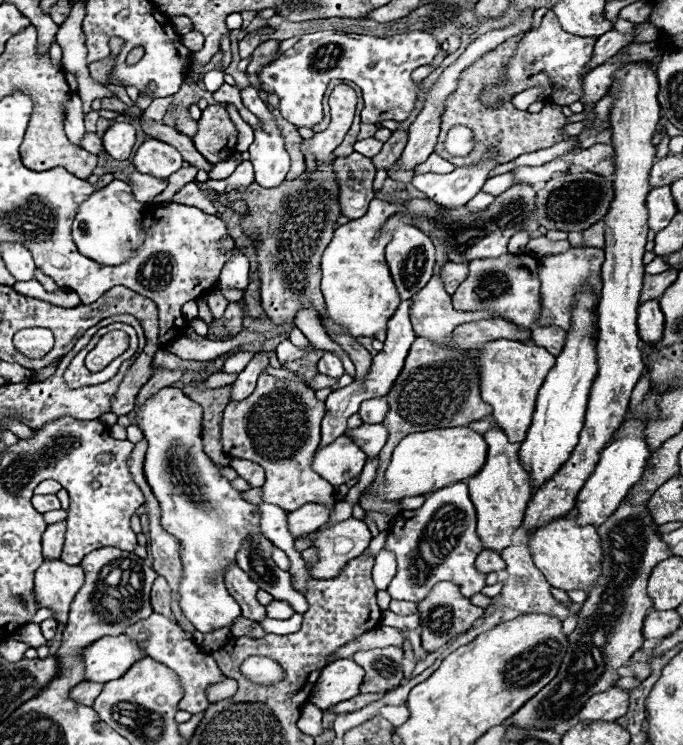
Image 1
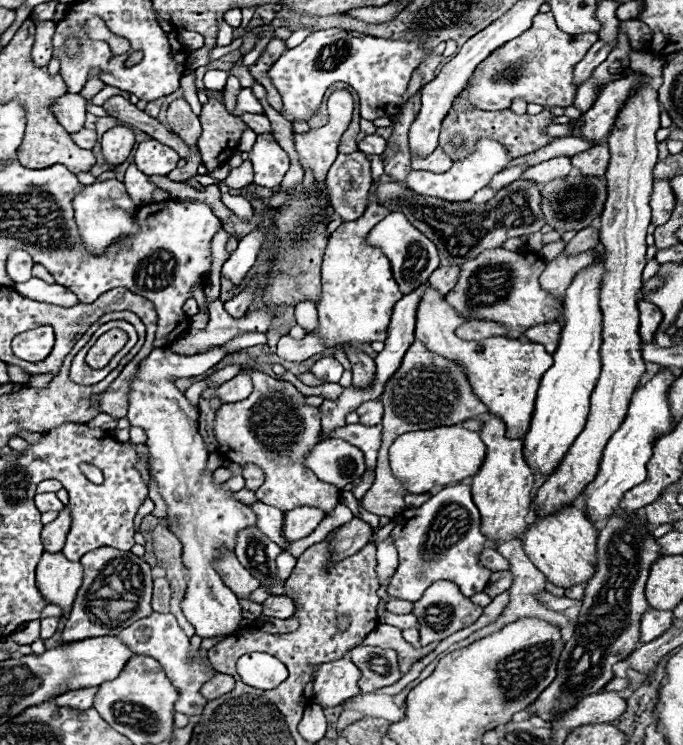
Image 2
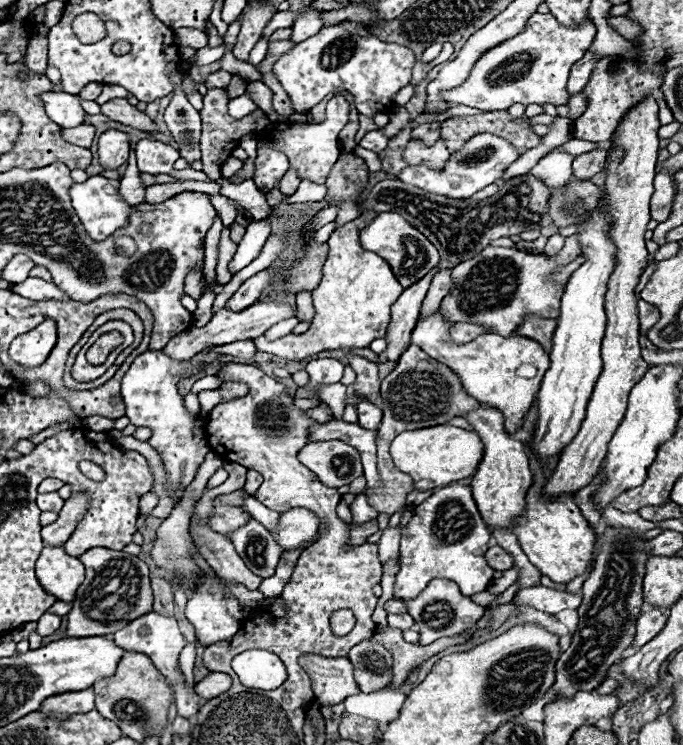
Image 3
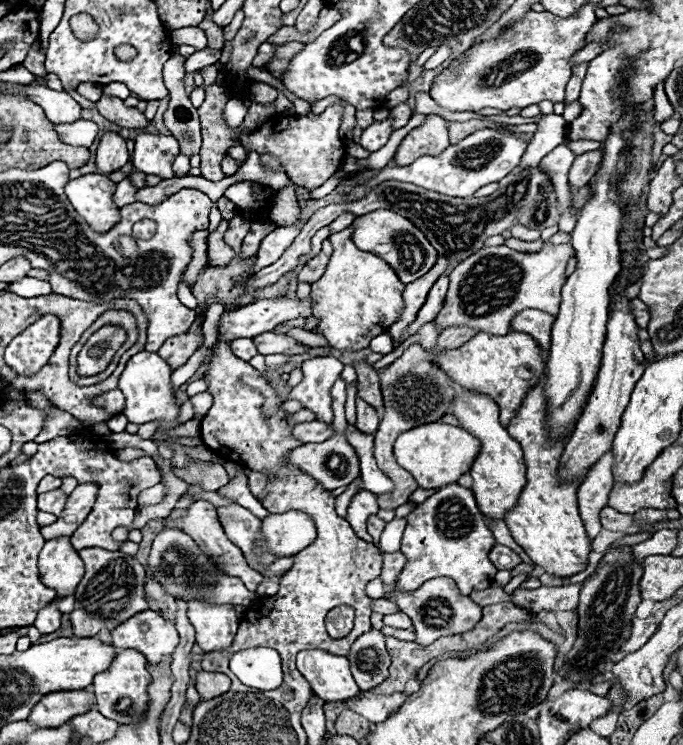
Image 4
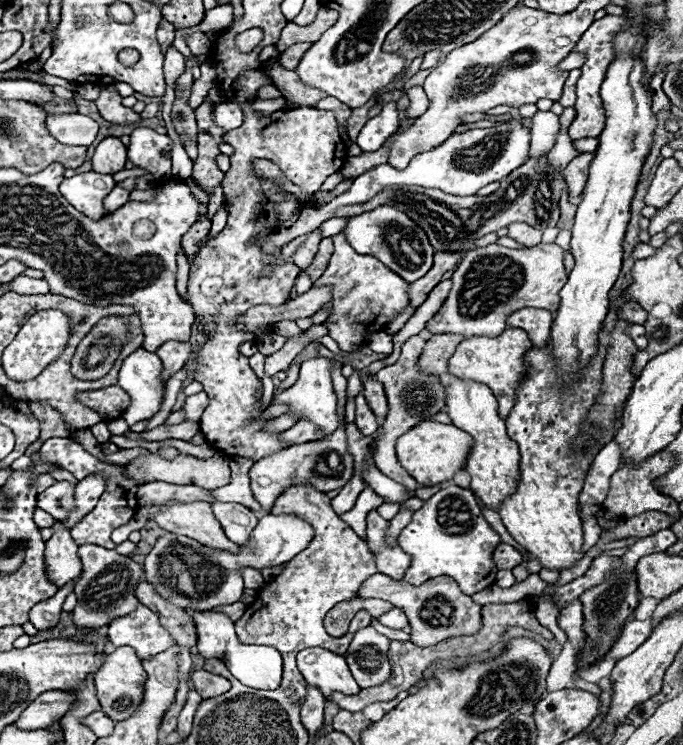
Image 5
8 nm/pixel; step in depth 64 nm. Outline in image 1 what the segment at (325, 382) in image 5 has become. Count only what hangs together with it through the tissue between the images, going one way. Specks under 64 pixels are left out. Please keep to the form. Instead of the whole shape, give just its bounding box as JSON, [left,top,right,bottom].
[318,352,344,378]

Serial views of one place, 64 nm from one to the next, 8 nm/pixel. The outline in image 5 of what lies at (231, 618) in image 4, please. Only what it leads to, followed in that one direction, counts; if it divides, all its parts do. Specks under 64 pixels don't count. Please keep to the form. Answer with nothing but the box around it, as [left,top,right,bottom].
[190,610,282,690]

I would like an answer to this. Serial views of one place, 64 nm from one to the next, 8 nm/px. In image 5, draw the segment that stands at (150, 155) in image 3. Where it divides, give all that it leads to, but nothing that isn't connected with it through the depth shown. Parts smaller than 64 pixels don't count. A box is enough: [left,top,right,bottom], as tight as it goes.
[128,126,174,182]

